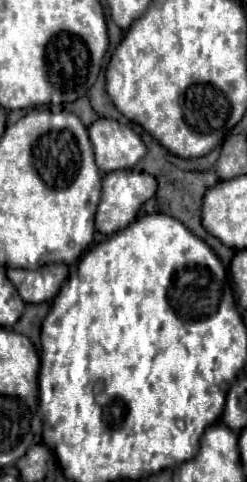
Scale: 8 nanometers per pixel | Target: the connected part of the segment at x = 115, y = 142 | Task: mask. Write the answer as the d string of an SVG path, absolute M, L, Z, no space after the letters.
M100 118L88 128L88 134L96 154L96 164L102 172L134 168L146 154L142 138L116 120Z

